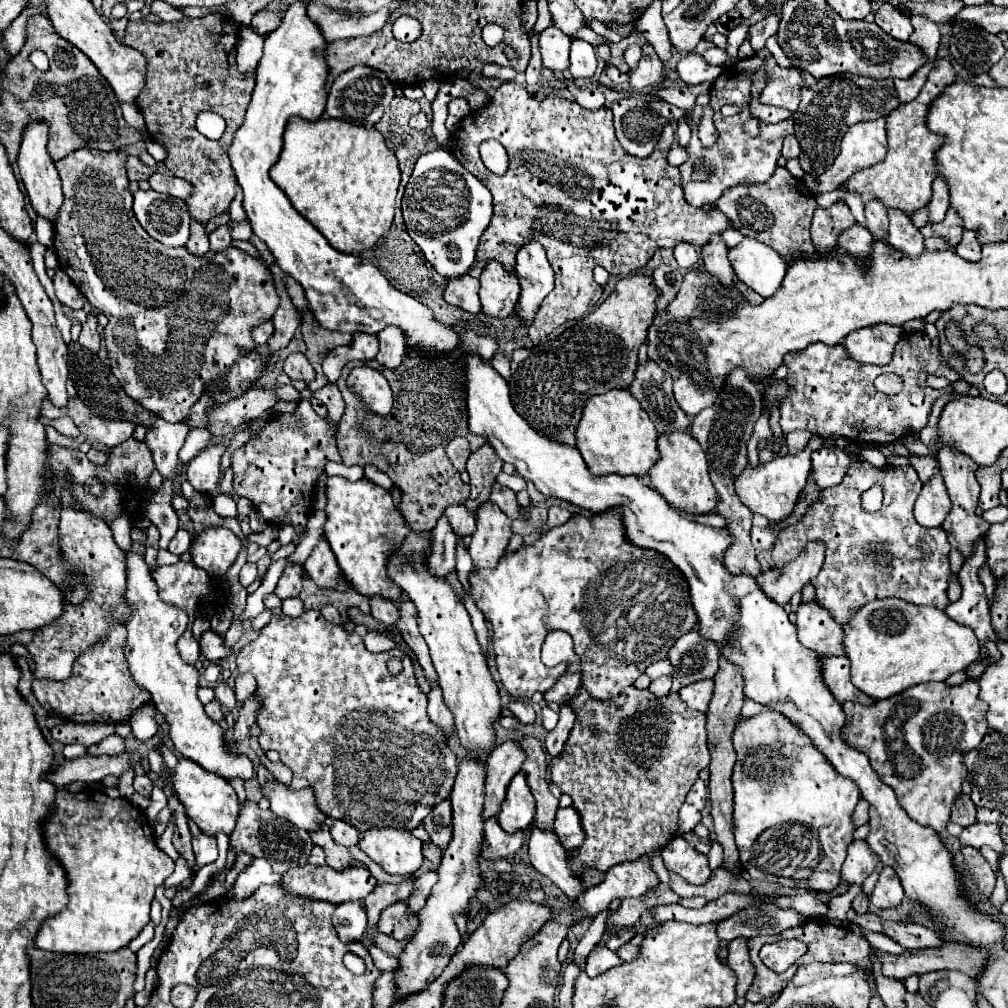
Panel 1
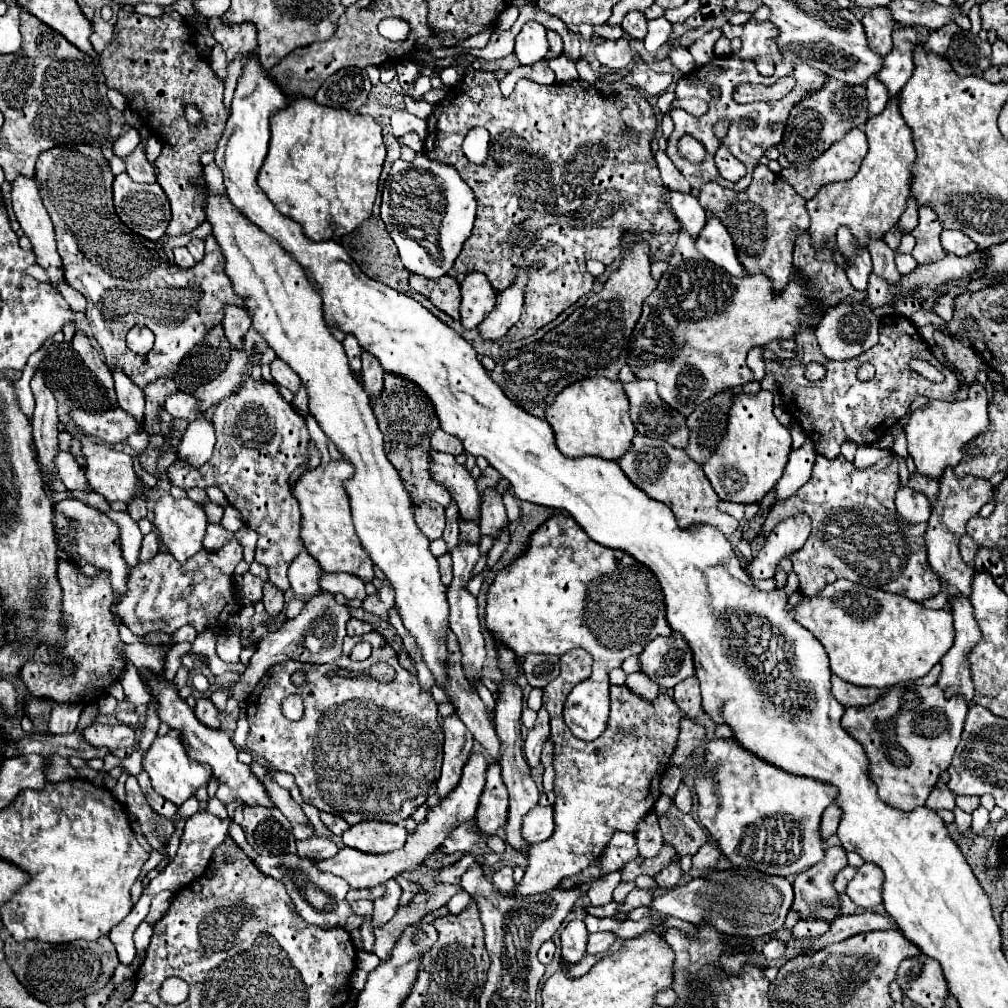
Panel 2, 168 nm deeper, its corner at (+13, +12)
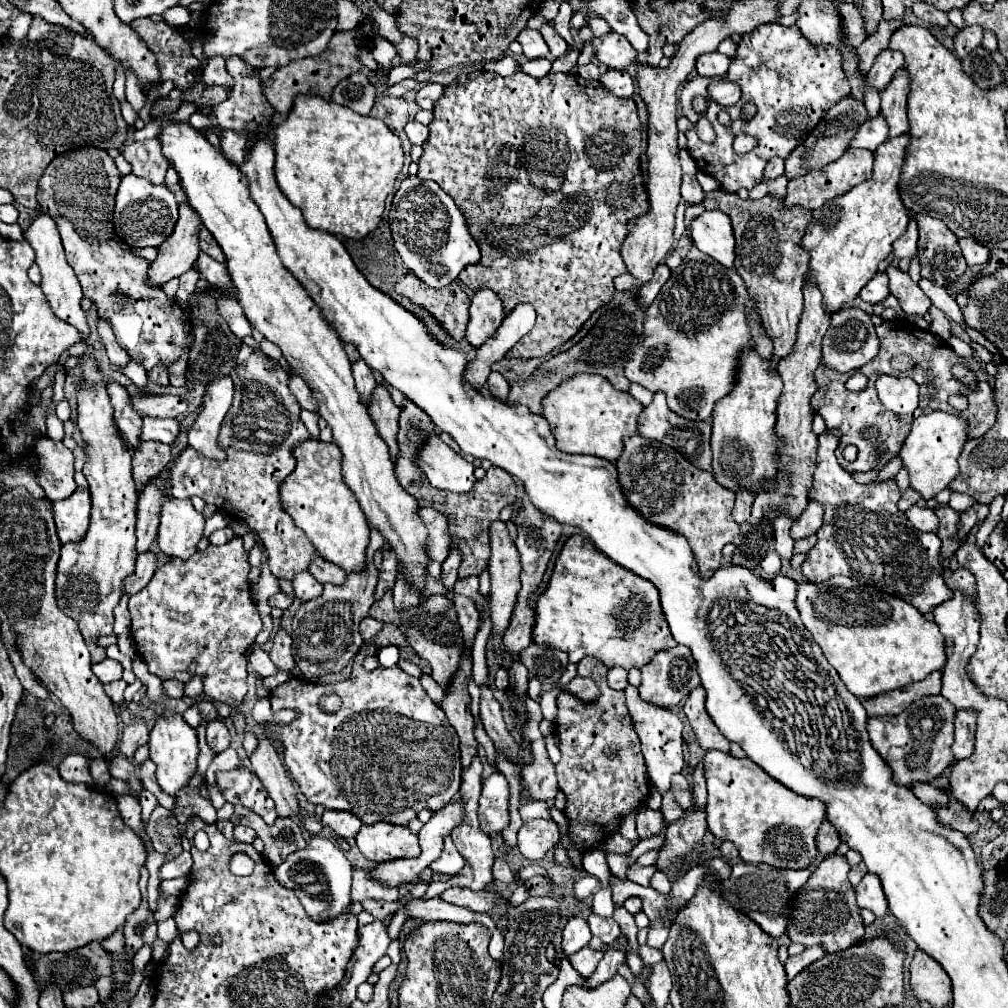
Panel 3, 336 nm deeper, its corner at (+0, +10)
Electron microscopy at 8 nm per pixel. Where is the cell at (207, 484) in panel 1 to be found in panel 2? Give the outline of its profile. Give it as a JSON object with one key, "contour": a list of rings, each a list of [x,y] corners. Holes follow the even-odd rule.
{"contour":[[[205,415],[205,419],[197,419],[197,423],[189,423],[185,429],[179,445],[179,457],[193,467],[201,467],[213,455],[213,447],[215,433],[211,421]]]}

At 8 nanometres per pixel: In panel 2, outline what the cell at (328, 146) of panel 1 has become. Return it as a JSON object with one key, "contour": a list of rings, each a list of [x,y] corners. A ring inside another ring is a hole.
{"contour":[[[299,97],[271,117],[271,141],[257,183],[263,193],[275,203],[279,213],[285,213],[303,227],[305,237],[313,241],[331,239],[351,233],[359,223],[371,217],[377,197],[377,183],[385,161],[385,145],[381,125],[369,115],[331,109],[313,99]]]}

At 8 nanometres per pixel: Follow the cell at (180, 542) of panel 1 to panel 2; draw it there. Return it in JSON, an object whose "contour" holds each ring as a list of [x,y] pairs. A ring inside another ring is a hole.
{"contour":[[[149,533],[143,537],[143,543],[141,543],[141,549],[139,549],[139,563],[145,563],[149,559],[153,559],[153,555],[159,551],[159,537],[157,533]]]}

